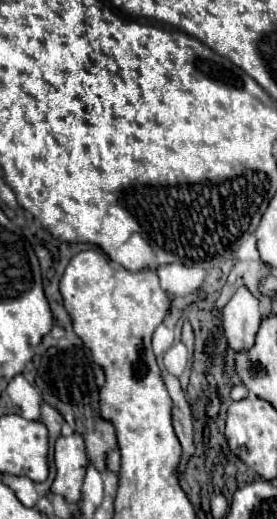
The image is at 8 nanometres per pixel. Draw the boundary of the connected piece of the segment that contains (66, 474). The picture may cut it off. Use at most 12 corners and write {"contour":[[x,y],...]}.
{"contour":[[80,433],[56,439],[52,493],[82,497],[86,447]]}

